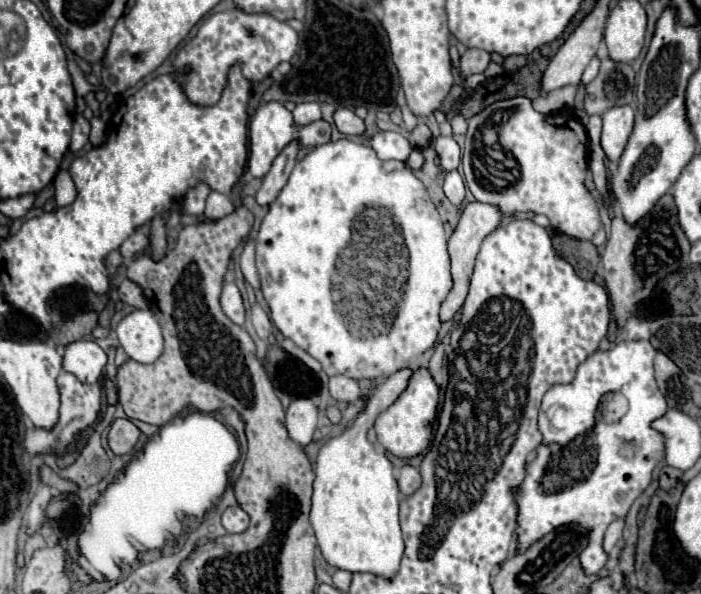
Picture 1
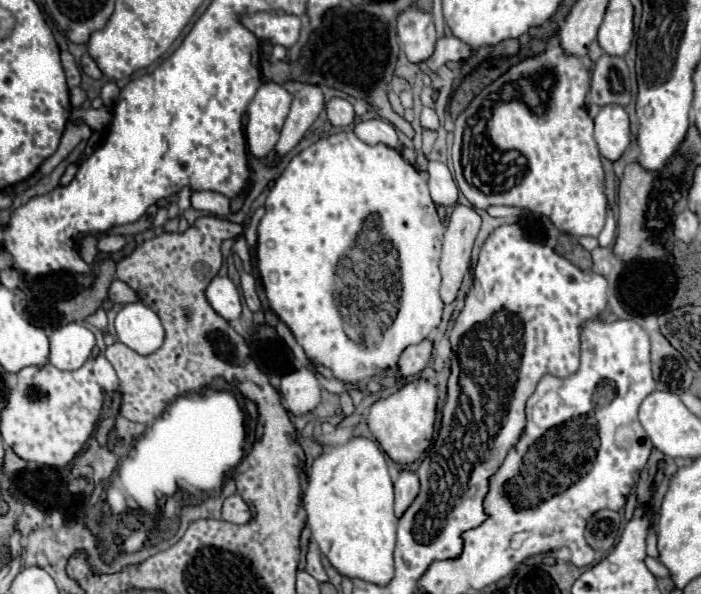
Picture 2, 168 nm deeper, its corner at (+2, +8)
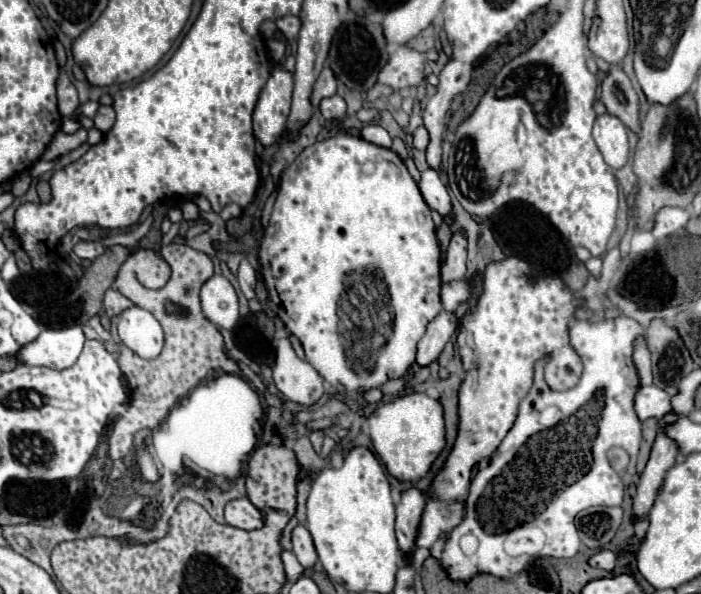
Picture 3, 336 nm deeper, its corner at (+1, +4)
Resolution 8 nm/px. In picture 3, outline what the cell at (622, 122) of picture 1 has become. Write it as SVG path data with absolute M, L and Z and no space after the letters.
M611 114L597 116L593 126L593 138L599 152L603 154L605 162L611 168L625 166L629 158L629 142L627 142L627 128L619 118Z

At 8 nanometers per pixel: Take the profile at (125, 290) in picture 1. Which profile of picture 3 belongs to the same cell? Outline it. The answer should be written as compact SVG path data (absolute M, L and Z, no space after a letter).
M107 290L107 292L105 292L105 302L103 302L103 306L105 306L107 316L111 318L111 316L117 316L117 314L121 314L123 310L131 308L133 304L131 304L123 294L119 294L117 290Z

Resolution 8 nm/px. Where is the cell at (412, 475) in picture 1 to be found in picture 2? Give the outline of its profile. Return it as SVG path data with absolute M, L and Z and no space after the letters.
M402 470L398 480L394 482L394 492L396 492L396 516L402 516L402 512L412 504L412 500L416 498L418 494L418 476L416 472L410 472L410 470Z

